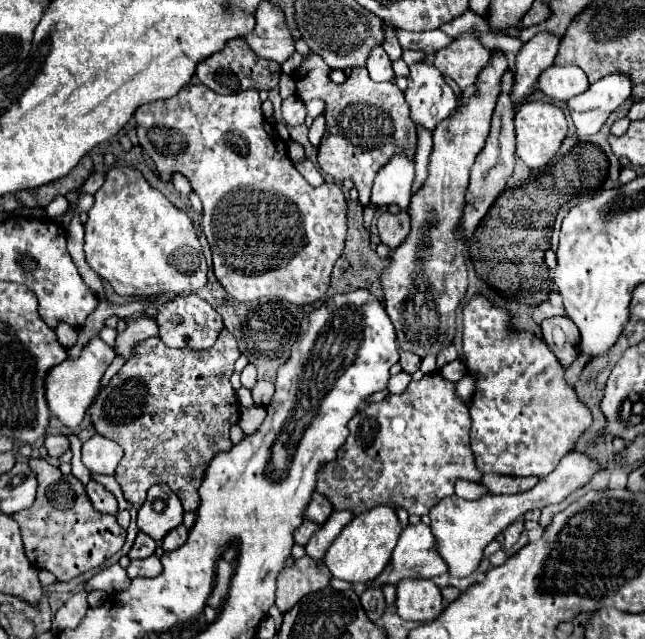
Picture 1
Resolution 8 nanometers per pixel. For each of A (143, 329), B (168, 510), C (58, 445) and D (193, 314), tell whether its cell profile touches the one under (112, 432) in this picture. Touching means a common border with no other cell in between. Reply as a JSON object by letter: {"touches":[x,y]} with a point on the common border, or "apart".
{"A":{"touches":[140,341]},"B":{"touches":[170,488]},"C":"apart","D":{"touches":[188,345]}}

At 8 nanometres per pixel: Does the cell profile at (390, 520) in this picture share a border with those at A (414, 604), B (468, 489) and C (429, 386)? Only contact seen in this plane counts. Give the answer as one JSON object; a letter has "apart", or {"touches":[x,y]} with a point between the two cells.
{"A":"apart","B":"apart","C":{"touches":[375,508]}}

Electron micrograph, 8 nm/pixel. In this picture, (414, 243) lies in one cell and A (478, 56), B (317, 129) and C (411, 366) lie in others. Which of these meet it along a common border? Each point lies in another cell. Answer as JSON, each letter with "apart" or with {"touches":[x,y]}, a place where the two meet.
{"A":{"touches":[484,67]},"B":"apart","C":{"touches":[411,351]}}

